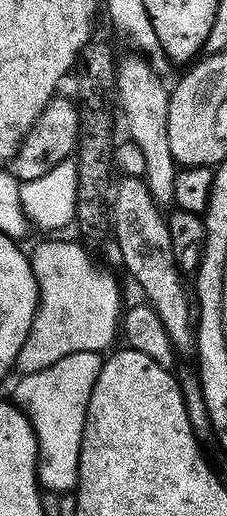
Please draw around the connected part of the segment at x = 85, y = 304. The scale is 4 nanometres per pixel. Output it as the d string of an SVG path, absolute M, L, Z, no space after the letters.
M61 237L46 238L49 239L46 243L39 244L31 251L33 272L37 278L37 312L31 321L27 341L23 341L23 349L19 349L16 370L21 375L47 369L49 365L71 353L87 350L108 352L114 346L113 338L118 338L119 335L123 306L121 307L121 287L117 284L116 277L107 268L93 263L92 257L79 244L72 243L69 239L57 238Z

